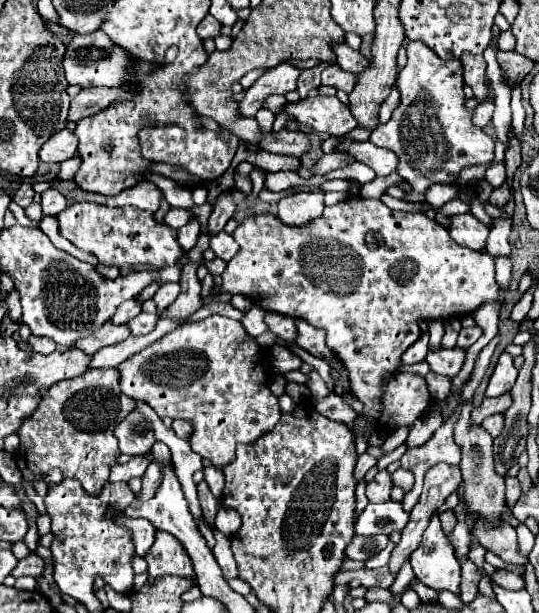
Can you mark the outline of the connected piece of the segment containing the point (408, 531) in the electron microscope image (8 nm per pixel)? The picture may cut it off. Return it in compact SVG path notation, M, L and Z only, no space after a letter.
M439 462L439 466L427 470L419 504L411 510L411 520L401 534L401 542L393 548L387 564L393 578L397 578L401 566L409 560L409 554L419 546L423 530L431 520L431 514L447 500L447 496L453 490L459 488L459 484L461 484L461 470L457 466Z

